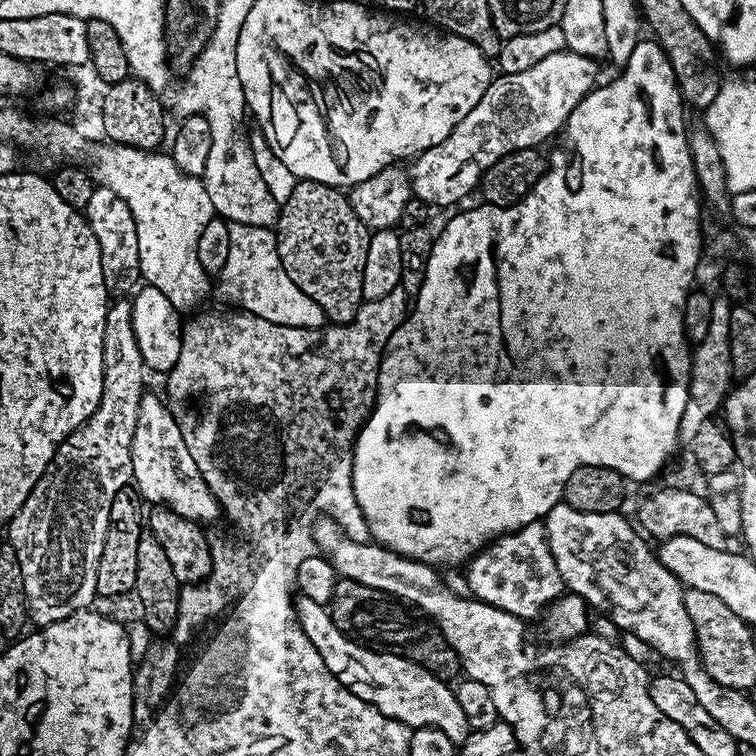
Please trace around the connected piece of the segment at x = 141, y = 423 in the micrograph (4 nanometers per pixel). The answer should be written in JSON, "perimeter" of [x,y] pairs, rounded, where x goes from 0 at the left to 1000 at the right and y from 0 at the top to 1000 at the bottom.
{"perimeter":[[[193,521],[185,533],[183,542],[183,558],[177,563],[177,579],[175,581],[175,634],[187,661],[201,669],[224,672],[235,679],[241,685],[257,688],[266,696],[275,696],[284,683],[292,681],[291,665],[283,659],[283,653],[267,632],[257,604],[251,602],[251,590],[243,578],[245,567],[238,566],[233,550],[201,521]]]}

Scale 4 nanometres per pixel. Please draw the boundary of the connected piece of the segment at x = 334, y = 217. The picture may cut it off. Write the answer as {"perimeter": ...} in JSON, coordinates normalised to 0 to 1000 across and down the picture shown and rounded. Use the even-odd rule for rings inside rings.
{"perimeter":[[[398,238],[389,246],[384,262],[370,271],[370,287],[362,298],[365,329],[378,362],[384,362],[392,386],[405,389],[426,405],[430,425],[439,429],[462,429],[483,401],[479,389],[479,357],[484,357],[484,331],[489,303],[468,283],[466,266],[448,249]]]}

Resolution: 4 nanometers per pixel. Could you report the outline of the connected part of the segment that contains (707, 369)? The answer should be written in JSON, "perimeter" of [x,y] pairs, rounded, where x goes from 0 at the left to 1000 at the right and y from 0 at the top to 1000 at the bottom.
{"perimeter":[[[958,394],[943,396],[942,403],[944,411],[939,415],[939,433],[934,435],[934,447],[929,447],[929,452],[923,452],[915,460],[913,511],[907,526],[907,542],[902,542],[899,560],[899,581],[905,585],[917,582],[927,567],[929,558],[946,552],[954,544],[958,526],[971,508],[966,484],[966,415],[970,403]]]}

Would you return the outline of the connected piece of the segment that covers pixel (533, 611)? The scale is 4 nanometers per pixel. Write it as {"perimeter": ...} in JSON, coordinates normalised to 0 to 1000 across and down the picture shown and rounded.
{"perimeter":[[[714,690],[690,696],[671,709],[655,710],[644,724],[618,742],[618,751],[618,782],[628,792],[669,807],[694,823],[702,823],[709,813],[710,819],[747,782],[733,733],[728,733],[725,708]]]}

